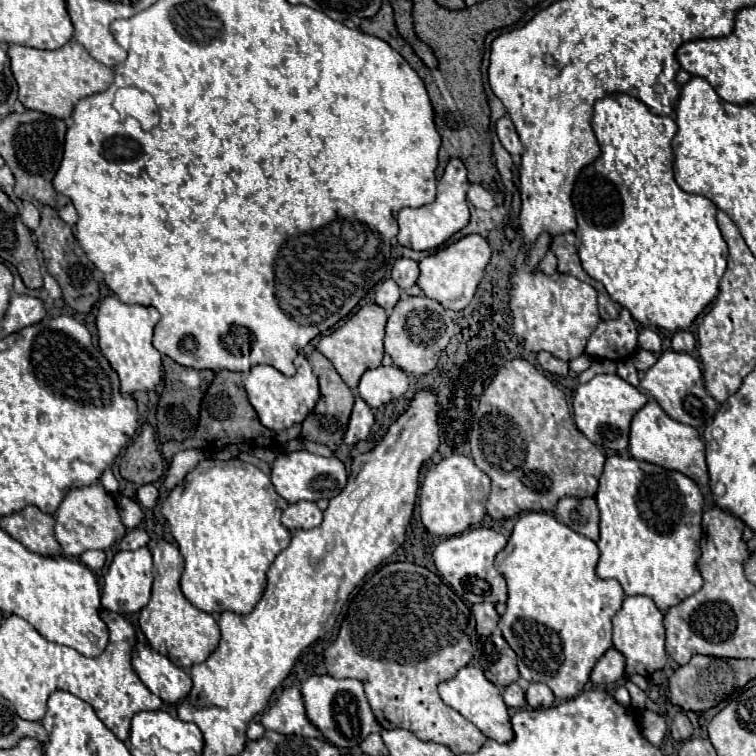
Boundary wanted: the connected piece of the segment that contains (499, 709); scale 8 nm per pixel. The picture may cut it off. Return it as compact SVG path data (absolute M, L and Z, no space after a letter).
M475 666L461 668L453 678L439 684L439 696L447 706L451 706L461 716L465 716L469 722L473 722L487 738L501 742L501 744L513 740L513 730L509 724L509 712L507 712L507 706L501 698L501 692L493 682L489 682L485 678L481 668L475 668Z

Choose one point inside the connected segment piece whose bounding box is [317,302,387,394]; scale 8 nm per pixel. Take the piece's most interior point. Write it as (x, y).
(357, 345)

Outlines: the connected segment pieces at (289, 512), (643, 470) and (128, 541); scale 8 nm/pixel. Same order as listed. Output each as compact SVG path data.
M307 500L289 504L281 516L283 526L289 528L291 532L295 532L299 528L303 528L303 530L315 528L321 524L321 520L323 520L323 514L321 514L319 506L315 502L307 502Z
M615 454L605 460L595 500L601 512L599 578L619 580L625 594L649 596L663 612L703 586L697 570L703 494L691 478Z
M135 528L135 530L129 530L129 532L123 536L123 540L119 542L119 548L121 548L121 550L137 550L137 548L145 546L147 542L149 542L147 532L141 530L141 528Z

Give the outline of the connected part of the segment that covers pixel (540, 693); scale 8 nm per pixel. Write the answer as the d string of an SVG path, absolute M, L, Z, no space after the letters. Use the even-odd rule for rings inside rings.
M529 684L525 696L531 708L549 708L555 702L553 692L545 684Z

